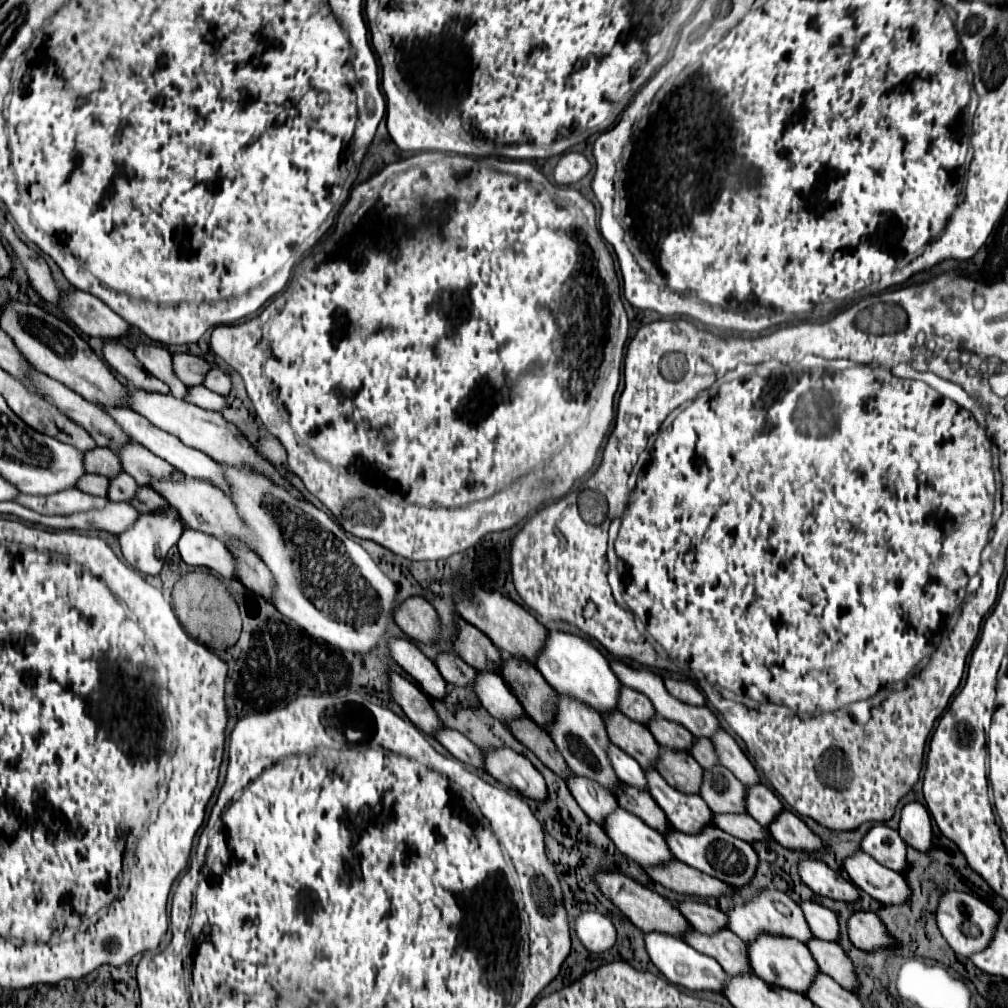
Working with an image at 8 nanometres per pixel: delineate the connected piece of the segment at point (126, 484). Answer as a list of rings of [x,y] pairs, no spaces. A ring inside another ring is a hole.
[[[122,471],[114,479],[110,479],[108,499],[114,499],[114,501],[130,501],[130,495],[134,495],[136,489],[138,489],[138,483],[130,475],[126,475]]]

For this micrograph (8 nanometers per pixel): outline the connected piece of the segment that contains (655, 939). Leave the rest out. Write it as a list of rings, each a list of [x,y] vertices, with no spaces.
[[[650,931],[650,933],[642,933],[642,937],[644,937],[644,945],[646,945],[646,951],[648,951],[652,963],[660,969],[660,973],[668,981],[672,981],[674,985],[688,987],[692,991],[722,991],[724,969],[718,965],[716,959],[692,949],[690,945],[682,943],[682,939],[678,939],[674,935]]]

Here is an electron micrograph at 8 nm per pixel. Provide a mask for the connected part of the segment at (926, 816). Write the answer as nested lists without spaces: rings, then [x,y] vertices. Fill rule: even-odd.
[[[918,801],[906,803],[900,813],[898,823],[900,837],[918,851],[928,851],[932,847],[932,825],[930,825],[930,813],[926,807]]]

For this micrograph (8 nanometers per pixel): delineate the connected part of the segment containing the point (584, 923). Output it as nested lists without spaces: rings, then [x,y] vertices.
[[[584,911],[574,919],[574,931],[582,945],[592,953],[604,953],[616,943],[612,921],[596,911]]]

